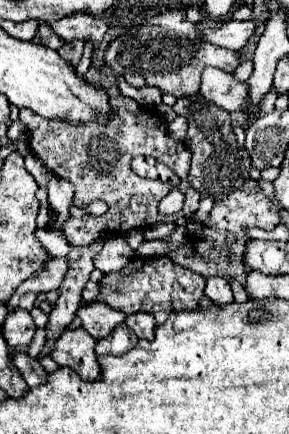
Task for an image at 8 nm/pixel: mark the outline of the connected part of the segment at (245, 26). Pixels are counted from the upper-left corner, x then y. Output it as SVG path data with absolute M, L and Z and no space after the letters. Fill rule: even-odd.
M230 20L226 24L222 24L218 30L204 30L200 24L196 24L200 36L220 48L230 48L230 50L242 50L246 46L246 42L250 40L250 36L256 30L256 22L254 20Z

